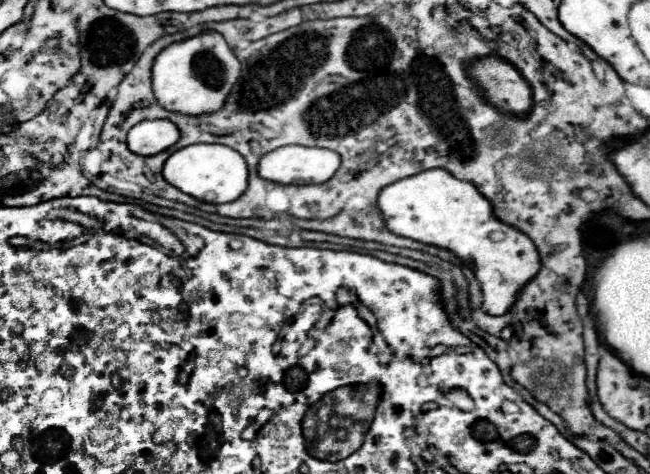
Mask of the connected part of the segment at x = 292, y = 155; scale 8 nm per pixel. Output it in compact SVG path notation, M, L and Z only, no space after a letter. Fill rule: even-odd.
M285 145L271 153L265 153L259 161L257 173L261 179L279 183L279 185L313 185L325 183L335 175L341 165L341 157L331 149L321 147L301 147L301 145Z

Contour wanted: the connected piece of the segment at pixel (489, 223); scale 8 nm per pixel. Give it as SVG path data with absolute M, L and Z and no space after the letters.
M445 169L421 171L387 185L379 193L377 205L395 235L449 249L469 265L473 259L473 271L483 289L483 309L489 315L505 315L517 303L517 293L541 271L541 257L533 241L503 223L473 183L461 181Z

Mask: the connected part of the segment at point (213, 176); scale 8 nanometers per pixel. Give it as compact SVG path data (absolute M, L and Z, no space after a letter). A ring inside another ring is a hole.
M189 145L175 151L163 165L163 177L179 191L207 203L229 203L243 195L247 189L247 163L227 145Z

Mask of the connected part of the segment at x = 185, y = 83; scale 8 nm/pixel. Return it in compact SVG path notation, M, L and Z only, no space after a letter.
M207 31L181 43L173 43L163 49L153 63L153 93L161 107L181 115L205 115L215 113L225 105L225 97L241 77L241 63L225 43L225 39Z

